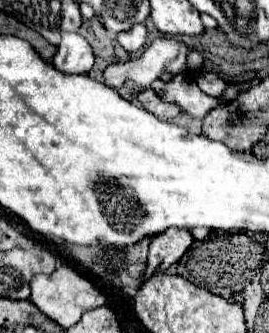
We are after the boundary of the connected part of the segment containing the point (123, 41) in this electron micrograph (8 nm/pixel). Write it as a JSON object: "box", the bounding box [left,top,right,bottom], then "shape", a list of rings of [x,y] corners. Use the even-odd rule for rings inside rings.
{"box":[116,25,146,53],"shape":[[[134,25],[128,31],[122,31],[116,35],[116,41],[128,51],[128,53],[140,53],[144,43],[146,43],[146,27],[144,25]]]}

